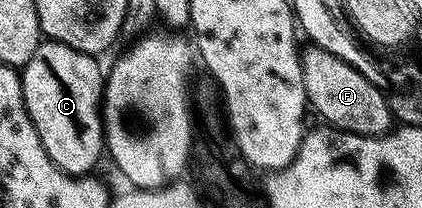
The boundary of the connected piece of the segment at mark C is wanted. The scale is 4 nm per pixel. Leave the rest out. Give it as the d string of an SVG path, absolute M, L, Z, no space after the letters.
M43 41L20 72L25 108L39 133L47 157L69 175L88 175L105 151L101 117L103 67L92 55L59 42Z

